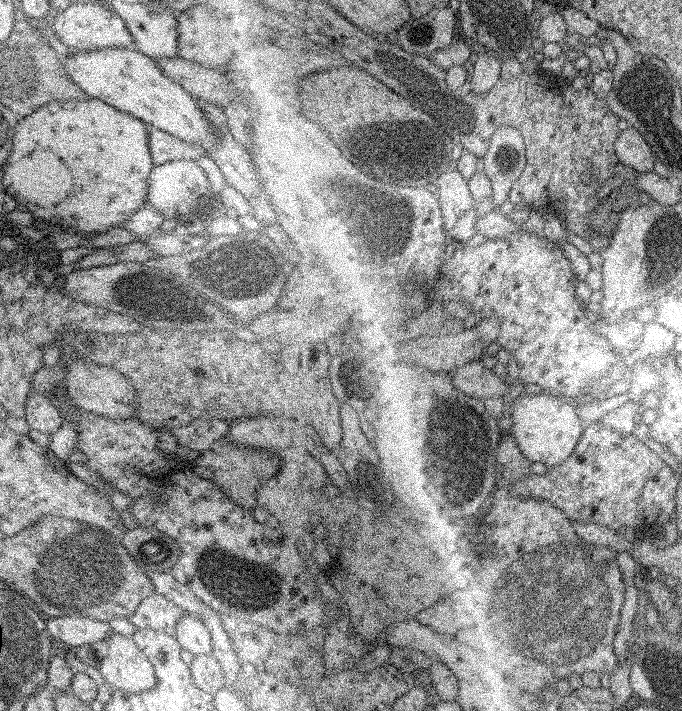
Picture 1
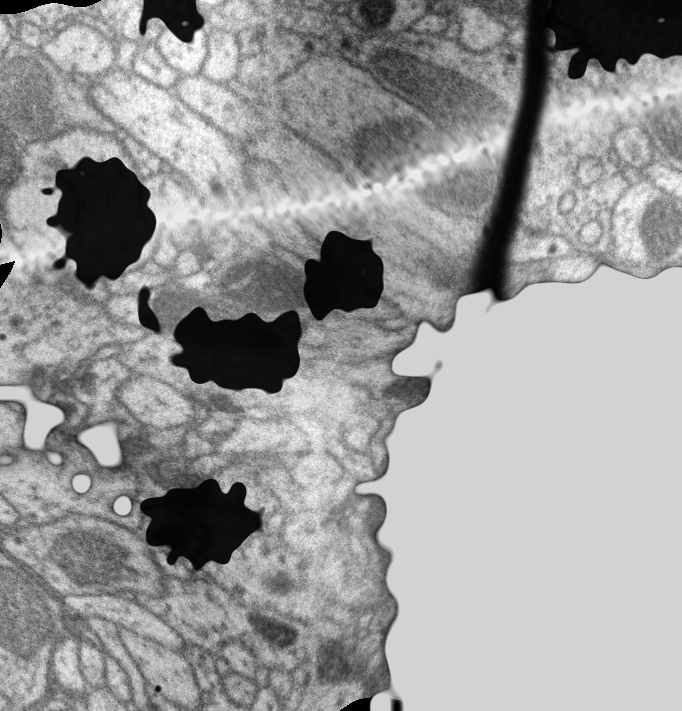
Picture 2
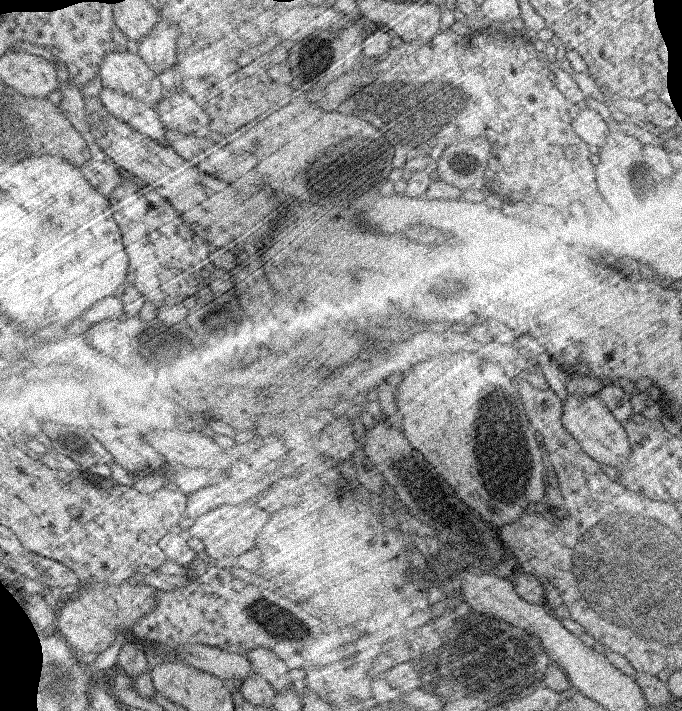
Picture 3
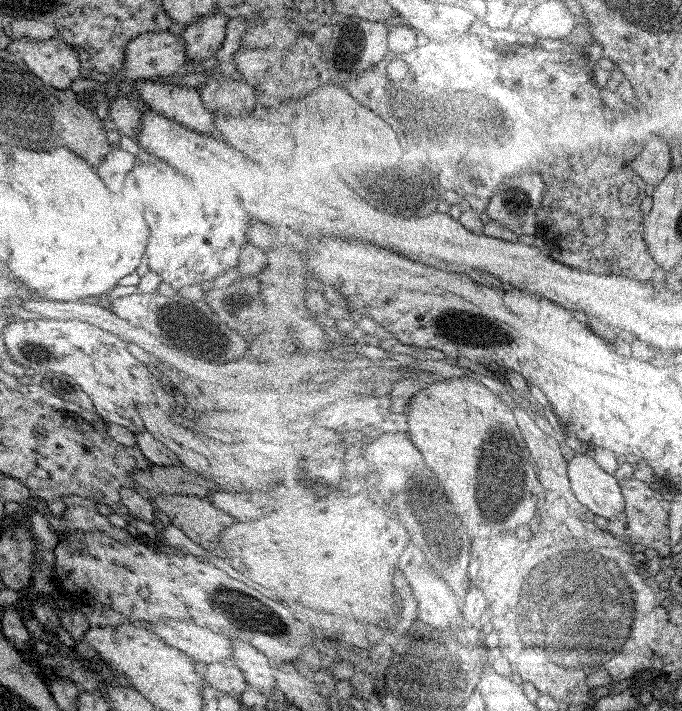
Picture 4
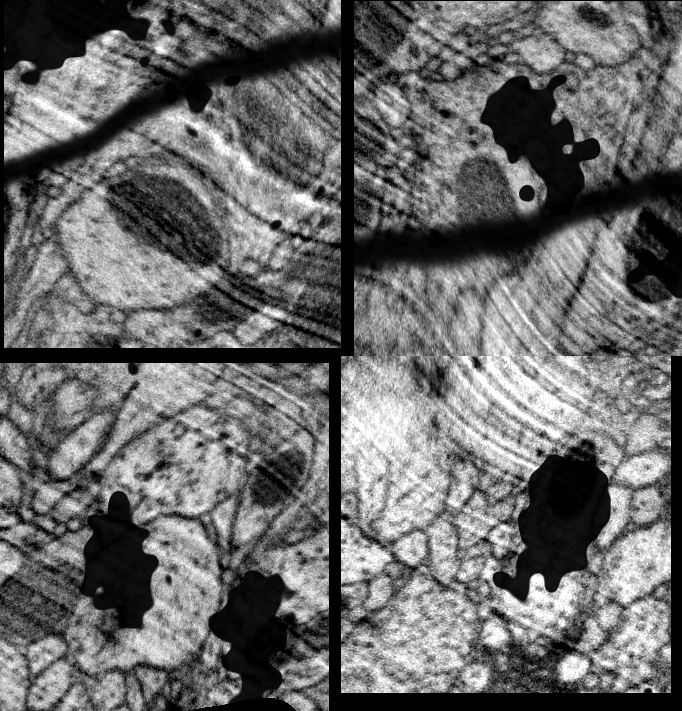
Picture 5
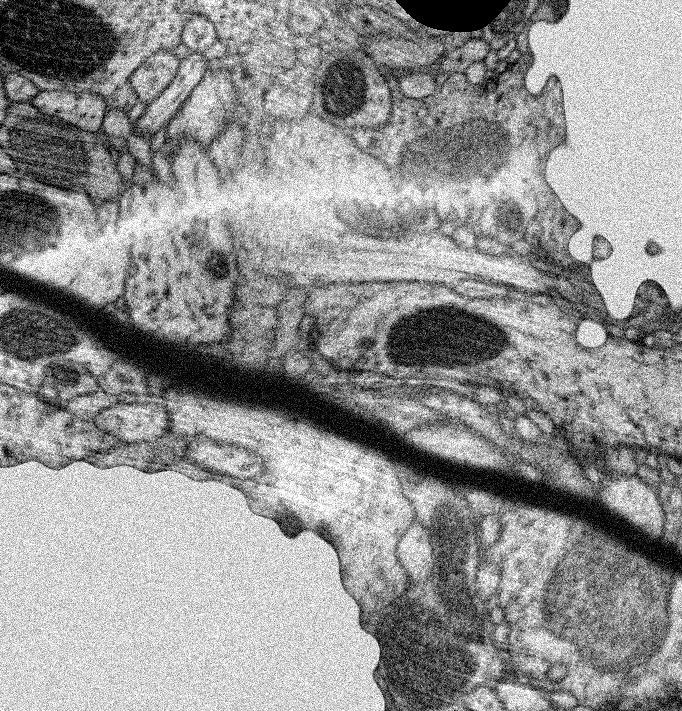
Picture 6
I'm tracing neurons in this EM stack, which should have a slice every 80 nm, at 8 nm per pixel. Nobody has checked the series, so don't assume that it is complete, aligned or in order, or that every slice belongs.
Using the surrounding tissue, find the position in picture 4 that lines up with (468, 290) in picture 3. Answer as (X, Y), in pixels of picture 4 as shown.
(492, 336)

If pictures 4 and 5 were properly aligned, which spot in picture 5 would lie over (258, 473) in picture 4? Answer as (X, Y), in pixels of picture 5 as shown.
(425, 438)

